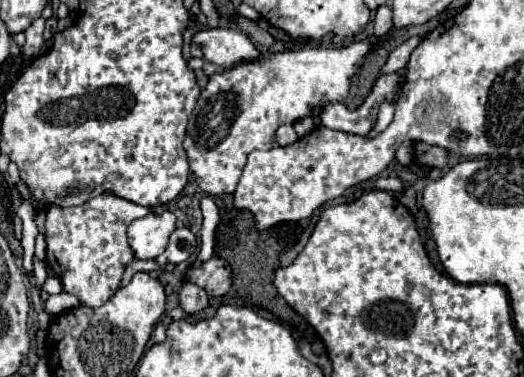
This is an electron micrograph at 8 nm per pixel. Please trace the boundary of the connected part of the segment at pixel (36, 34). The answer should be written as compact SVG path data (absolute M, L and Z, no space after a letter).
M36 19L24 33L26 33L26 43L22 47L22 53L24 57L28 59L34 59L40 55L40 49L44 45L44 39L42 39L42 31L44 31L44 19Z

